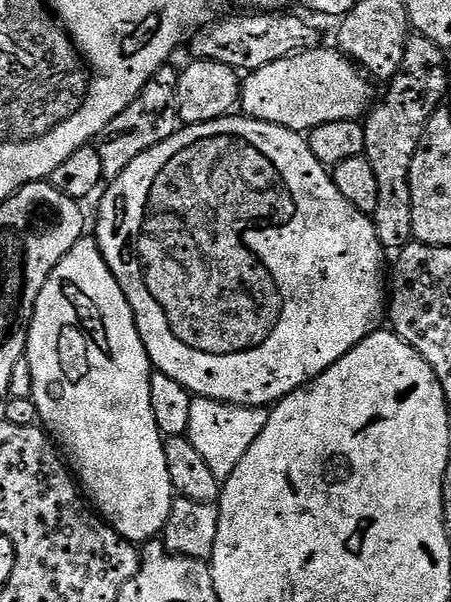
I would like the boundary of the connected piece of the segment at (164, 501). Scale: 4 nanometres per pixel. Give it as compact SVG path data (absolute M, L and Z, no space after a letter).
M82 236L59 260L59 264L51 272L47 284L43 284L43 292L39 292L39 300L35 300L33 319L29 325L29 335L25 345L25 359L31 368L31 380L33 381L33 403L37 405L37 417L40 425L55 439L58 447L63 451L84 497L95 507L98 514L112 526L119 536L123 536L128 542L145 544L162 533L171 516L171 508L175 501L175 491L171 482L171 472L167 468L167 456L165 455L165 438L161 429L155 424L155 412L151 408L151 384L149 375L151 363L149 353L141 339L139 328L135 324L135 316L123 288L115 280L107 260L101 255L101 249L97 246L97 239L93 236Z

